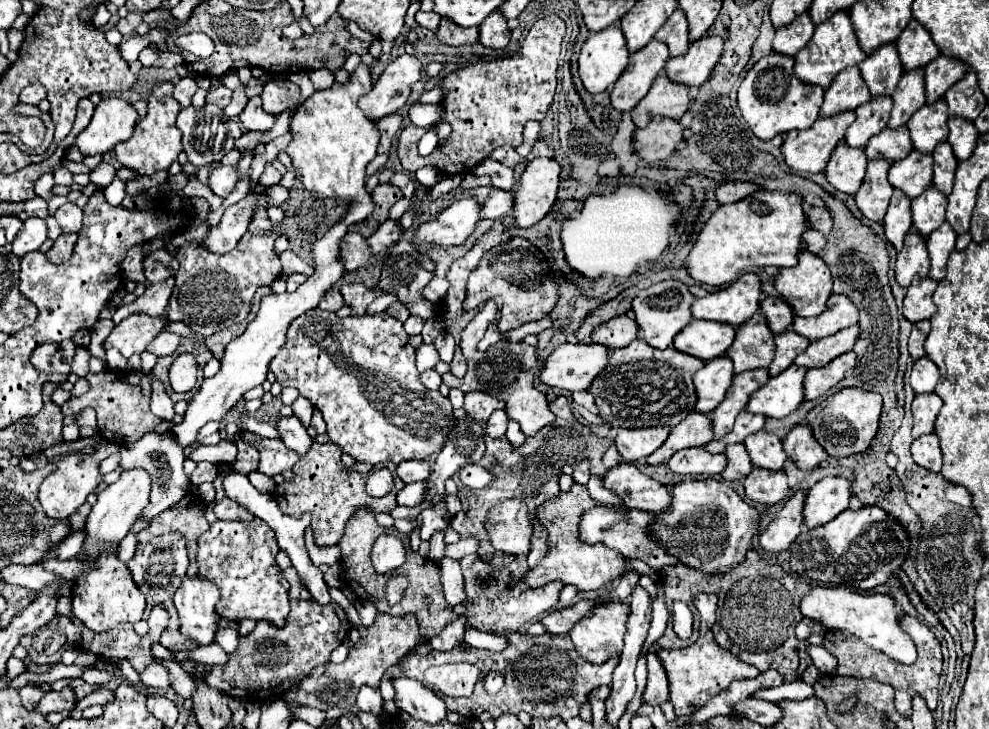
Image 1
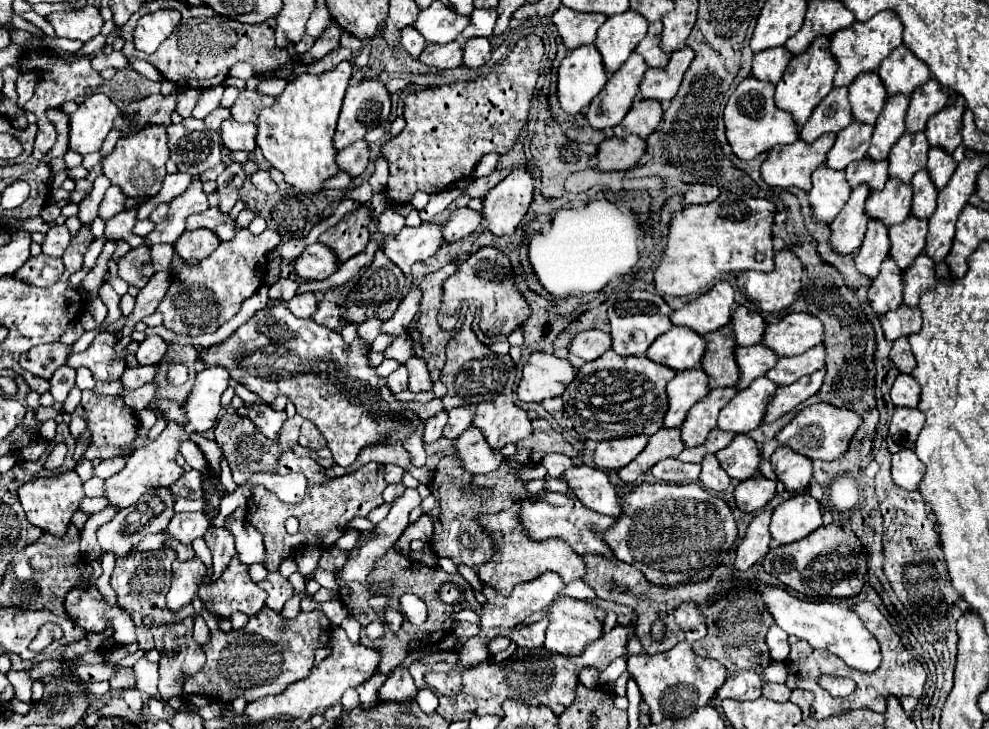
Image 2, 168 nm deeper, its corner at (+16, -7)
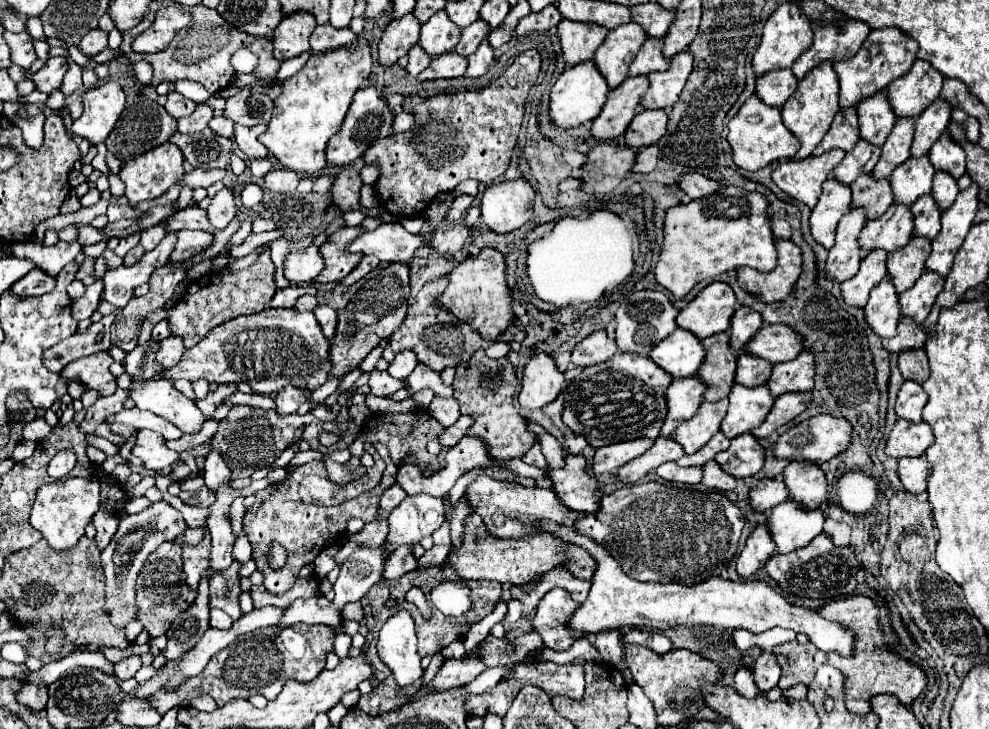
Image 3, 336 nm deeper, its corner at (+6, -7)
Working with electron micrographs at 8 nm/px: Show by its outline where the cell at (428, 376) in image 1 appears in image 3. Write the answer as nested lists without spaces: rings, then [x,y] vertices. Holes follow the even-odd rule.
[[[374,370],[368,378],[368,386],[374,396],[390,396],[396,390],[400,390],[402,384],[404,384],[402,380],[396,380],[388,372],[380,372],[380,370]]]

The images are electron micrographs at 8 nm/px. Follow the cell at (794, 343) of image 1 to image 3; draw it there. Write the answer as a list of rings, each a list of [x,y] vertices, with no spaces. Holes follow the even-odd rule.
[[[742,354],[738,356],[738,368],[736,368],[734,380],[736,384],[742,384],[742,386],[762,386],[770,378],[770,372],[772,372],[770,362],[750,354]]]

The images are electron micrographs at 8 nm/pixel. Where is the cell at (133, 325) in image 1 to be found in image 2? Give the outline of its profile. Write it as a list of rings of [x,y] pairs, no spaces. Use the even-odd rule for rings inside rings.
[[[100,332],[84,352],[70,354],[66,364],[72,368],[86,366],[92,372],[94,380],[116,380],[126,370],[126,360],[114,360],[114,346],[118,340],[118,334]]]

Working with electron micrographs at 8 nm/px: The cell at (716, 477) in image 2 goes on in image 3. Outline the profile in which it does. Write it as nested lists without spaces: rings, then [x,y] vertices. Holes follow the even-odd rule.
[[[714,460],[706,462],[702,466],[704,470],[704,478],[702,478],[702,484],[706,488],[712,488],[712,490],[720,490],[720,492],[730,492],[736,488],[736,478],[732,478],[730,474],[726,474]]]

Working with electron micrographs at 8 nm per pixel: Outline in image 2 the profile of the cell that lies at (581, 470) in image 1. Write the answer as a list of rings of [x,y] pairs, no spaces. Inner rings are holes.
[[[548,454],[542,458],[542,466],[548,470],[550,478],[562,478],[564,470],[572,466],[572,458],[566,454]]]

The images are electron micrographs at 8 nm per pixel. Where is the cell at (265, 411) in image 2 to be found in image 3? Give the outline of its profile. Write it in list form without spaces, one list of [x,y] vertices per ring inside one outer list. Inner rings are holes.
[[[282,388],[276,394],[276,412],[282,416],[294,414],[304,402],[306,402],[306,396],[300,388]]]

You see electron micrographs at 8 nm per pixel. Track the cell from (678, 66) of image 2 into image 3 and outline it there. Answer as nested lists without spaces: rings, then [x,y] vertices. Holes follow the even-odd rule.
[[[690,52],[676,54],[670,60],[670,68],[666,72],[650,72],[650,88],[642,96],[642,108],[672,108],[678,102],[678,96],[692,72],[692,56]]]

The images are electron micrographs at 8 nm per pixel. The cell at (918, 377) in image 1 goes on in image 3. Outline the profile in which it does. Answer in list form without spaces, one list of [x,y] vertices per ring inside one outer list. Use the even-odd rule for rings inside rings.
[[[906,380],[898,392],[896,400],[896,414],[908,422],[922,422],[922,408],[926,406],[928,396],[918,382]]]

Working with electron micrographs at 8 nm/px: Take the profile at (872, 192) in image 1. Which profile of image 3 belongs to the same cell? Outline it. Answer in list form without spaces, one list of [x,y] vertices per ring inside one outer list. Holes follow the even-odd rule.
[[[862,208],[850,210],[842,216],[838,230],[836,230],[836,244],[828,252],[826,260],[826,278],[832,282],[842,284],[850,280],[860,266],[862,250],[858,248],[858,232],[864,226],[864,212]]]

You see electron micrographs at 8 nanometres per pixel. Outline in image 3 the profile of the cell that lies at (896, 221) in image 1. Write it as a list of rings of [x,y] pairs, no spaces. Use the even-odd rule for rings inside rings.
[[[874,250],[860,262],[860,270],[854,278],[840,284],[842,298],[848,306],[864,308],[868,302],[870,290],[886,278],[886,252]]]

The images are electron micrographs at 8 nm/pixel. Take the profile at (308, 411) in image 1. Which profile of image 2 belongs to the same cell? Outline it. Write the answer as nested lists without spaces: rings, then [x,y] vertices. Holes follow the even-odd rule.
[[[228,412],[220,418],[218,426],[214,428],[214,440],[216,444],[220,444],[220,448],[224,450],[224,456],[230,464],[230,470],[232,470],[232,476],[234,476],[234,482],[236,484],[244,484],[248,482],[254,474],[258,472],[266,472],[266,474],[276,474],[276,464],[278,464],[278,458],[288,452],[288,450],[294,450],[294,446],[298,444],[300,434],[300,424],[302,424],[302,416],[296,414],[292,418],[288,418],[282,427],[280,432],[280,438],[276,442],[270,442],[266,440],[258,428],[254,428],[254,424],[248,420],[248,418],[242,418],[240,414],[236,412]]]

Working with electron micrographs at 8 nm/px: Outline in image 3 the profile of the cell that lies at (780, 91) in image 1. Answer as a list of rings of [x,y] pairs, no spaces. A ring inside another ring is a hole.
[[[756,94],[750,96],[742,104],[738,114],[730,120],[728,128],[730,128],[728,142],[730,142],[730,148],[732,148],[732,160],[742,170],[754,172],[754,170],[768,166],[770,162],[784,162],[790,156],[794,156],[800,148],[796,136],[784,126],[782,118],[780,118],[780,110],[762,104],[762,100],[758,100]]]

